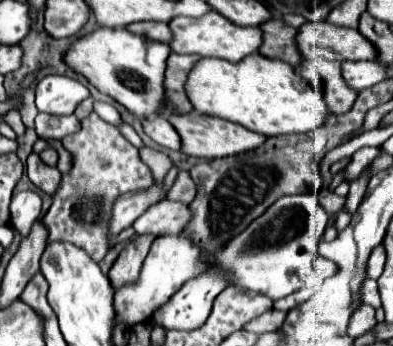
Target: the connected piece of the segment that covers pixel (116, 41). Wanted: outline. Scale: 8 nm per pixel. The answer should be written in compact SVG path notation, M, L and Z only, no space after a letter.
M99 28L77 38L63 60L71 70L85 76L99 92L115 98L137 118L147 118L153 114L169 114L165 112L163 102L163 72L169 52L171 48L167 44L131 34L125 28Z

